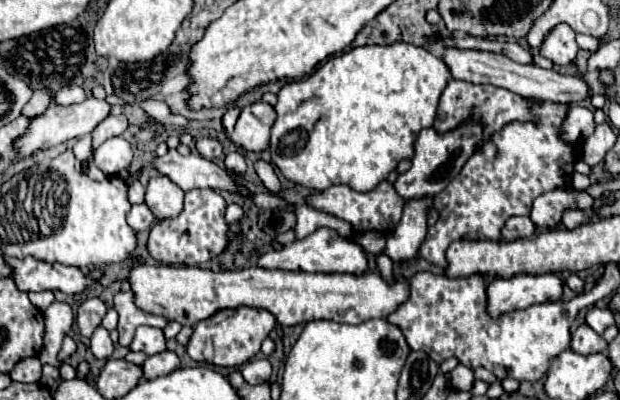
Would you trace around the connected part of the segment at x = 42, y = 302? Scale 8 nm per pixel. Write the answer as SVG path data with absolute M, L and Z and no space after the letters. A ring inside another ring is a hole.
M45 290L45 292L31 292L31 294L29 294L29 300L31 300L39 310L45 310L45 308L49 308L49 304L51 304L55 298L53 298L53 292L51 292L51 290Z

